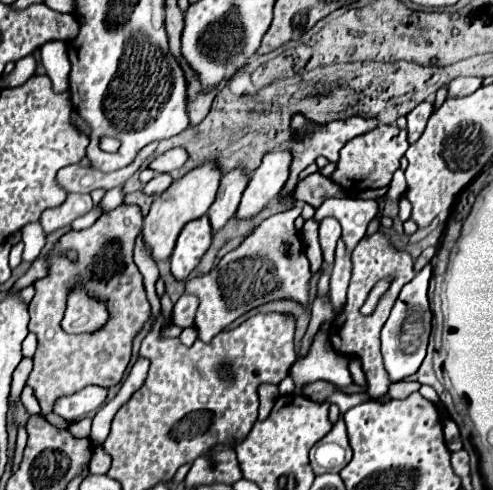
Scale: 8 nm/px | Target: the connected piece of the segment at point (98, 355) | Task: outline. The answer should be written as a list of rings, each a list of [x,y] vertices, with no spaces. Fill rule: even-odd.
[[[122,203],[116,209],[102,213],[92,227],[62,235],[46,255],[48,275],[34,281],[36,295],[28,305],[28,329],[38,335],[38,351],[34,355],[32,373],[26,381],[40,401],[42,415],[52,413],[54,403],[60,397],[78,393],[86,385],[112,387],[122,379],[130,363],[132,339],[150,317],[144,279],[132,261],[134,241],[140,235],[142,219],[142,209],[138,205]],[[70,251],[76,253],[76,261],[68,259]],[[84,253],[92,253],[92,259],[86,259]],[[74,289],[84,289],[88,297],[106,303],[108,321],[98,331],[68,335],[60,327],[68,293]]]

